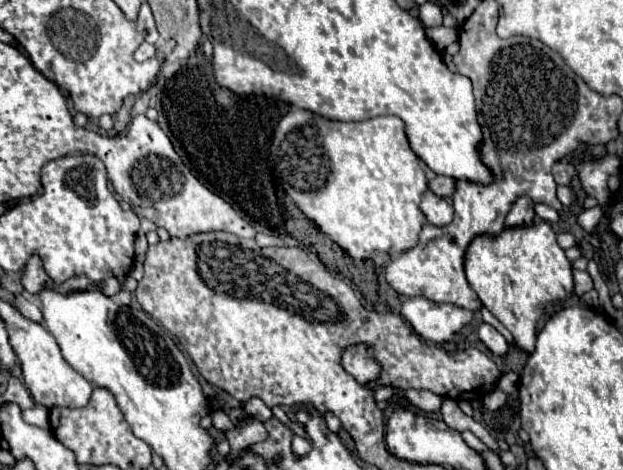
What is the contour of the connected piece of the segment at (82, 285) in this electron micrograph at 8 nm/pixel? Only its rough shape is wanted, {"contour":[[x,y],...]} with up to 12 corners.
{"contour":[[75,275],[57,285],[57,291],[67,293],[73,289],[89,289],[93,281],[85,275]]}

